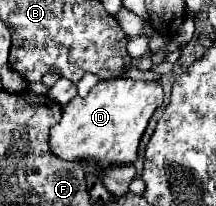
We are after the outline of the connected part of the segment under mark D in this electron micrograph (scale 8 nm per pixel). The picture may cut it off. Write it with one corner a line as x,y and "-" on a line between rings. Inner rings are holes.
131,78
101,80
97,86
91,88
87,98
73,98
63,108
63,118
59,120
59,124
55,124
49,130
49,148
61,160
85,162
85,166
93,168
89,172
97,172
97,170
103,172
105,168
111,168
111,166
135,164
141,136
153,112
161,106
161,102
163,102
163,88
159,82
143,82
143,80
131,80

